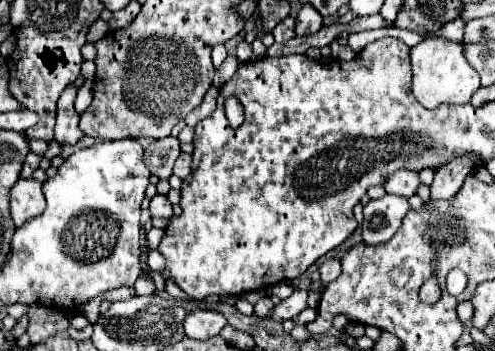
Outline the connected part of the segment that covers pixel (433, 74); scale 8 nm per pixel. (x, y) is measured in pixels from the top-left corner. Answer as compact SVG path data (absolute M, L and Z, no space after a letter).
M425 38L411 48L413 96L421 106L433 110L439 104L467 104L479 88L479 74L463 56L463 44L445 38Z

